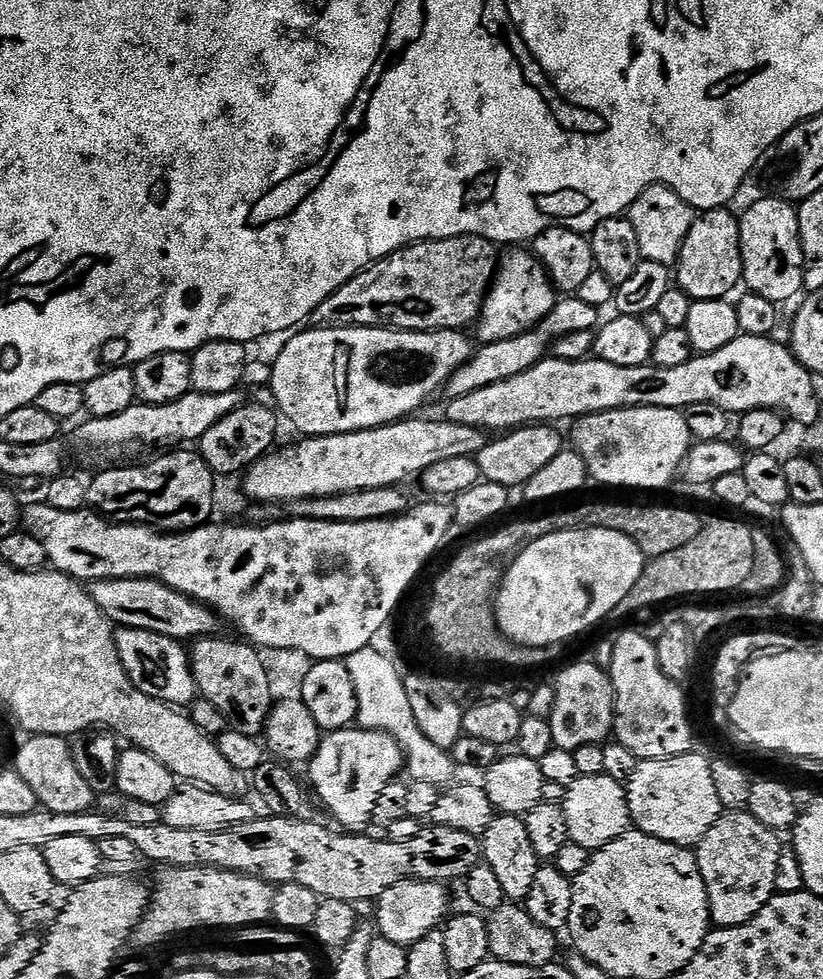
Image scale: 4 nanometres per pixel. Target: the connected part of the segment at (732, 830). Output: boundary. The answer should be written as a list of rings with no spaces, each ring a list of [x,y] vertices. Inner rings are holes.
[[[725,811],[695,845],[698,870],[706,882],[710,920],[717,928],[733,928],[744,924],[766,906],[776,892],[781,837],[762,826],[751,812]]]

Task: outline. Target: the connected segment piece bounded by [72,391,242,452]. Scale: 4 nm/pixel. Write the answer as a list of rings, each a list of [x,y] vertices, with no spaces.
[[[239,391],[226,394],[202,394],[189,392],[169,404],[131,404],[122,414],[114,418],[85,419],[85,424],[72,436],[76,448],[89,448],[92,452],[108,452],[111,448],[136,448],[139,444],[168,444],[171,440],[192,440],[198,442],[214,422],[240,407],[242,397]]]

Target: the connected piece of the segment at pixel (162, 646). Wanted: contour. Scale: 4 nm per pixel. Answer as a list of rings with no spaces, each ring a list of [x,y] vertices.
[[[120,628],[115,637],[122,666],[131,678],[132,685],[142,690],[142,694],[150,694],[150,698],[158,698],[164,704],[173,706],[188,706],[197,699],[190,652],[181,641],[137,628]]]

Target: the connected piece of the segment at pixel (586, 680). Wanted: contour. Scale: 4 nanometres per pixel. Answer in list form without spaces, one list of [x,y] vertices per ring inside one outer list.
[[[593,662],[572,664],[557,674],[554,687],[554,710],[547,722],[555,747],[576,752],[582,746],[603,745],[613,735],[616,727],[616,695],[612,689],[611,675],[605,669]]]

